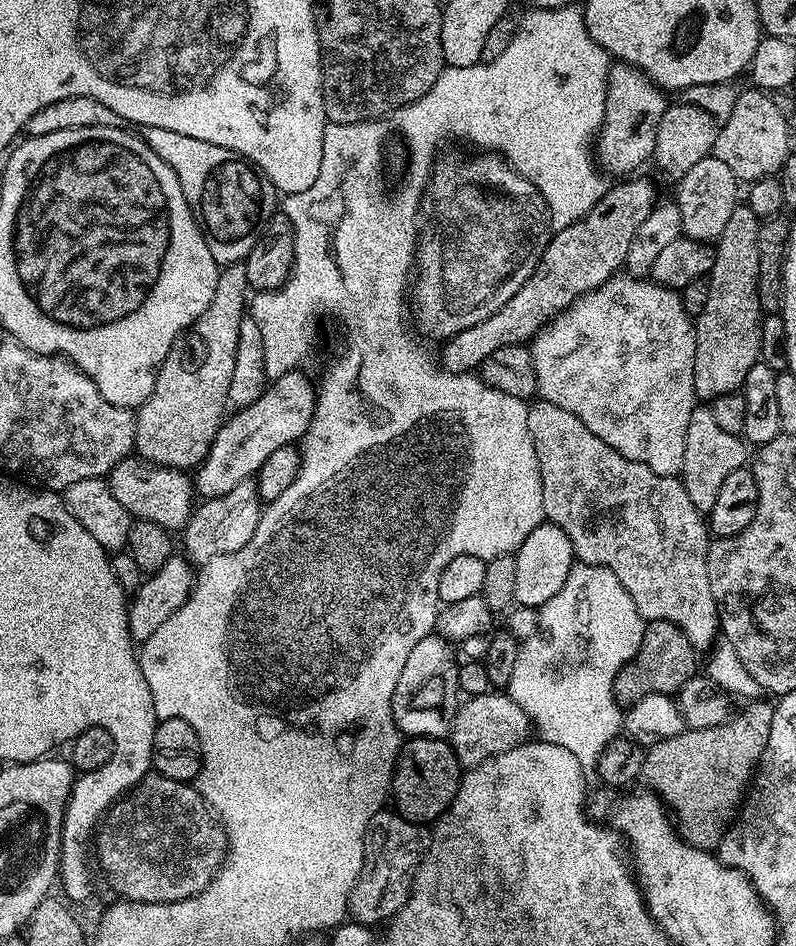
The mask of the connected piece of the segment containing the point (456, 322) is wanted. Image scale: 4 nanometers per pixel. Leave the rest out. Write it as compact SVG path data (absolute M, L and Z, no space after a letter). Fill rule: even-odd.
M480 150L475 154L437 159L420 198L422 223L416 241L410 308L416 311L416 320L428 336L453 336L502 310L522 290L522 282L534 274L550 239L548 207L528 177L513 172L507 160L497 153Z

